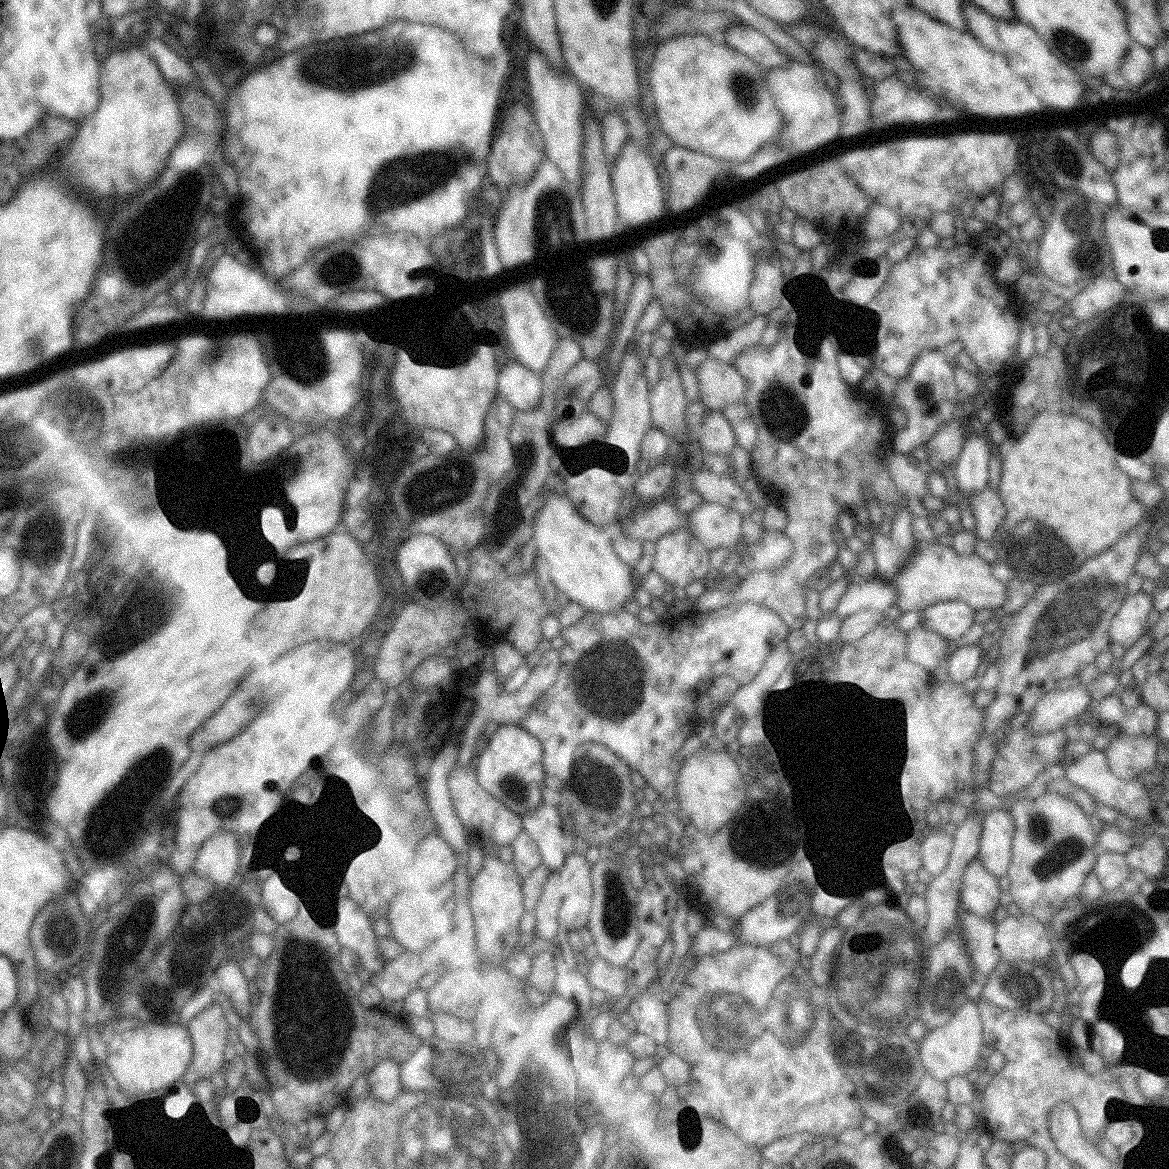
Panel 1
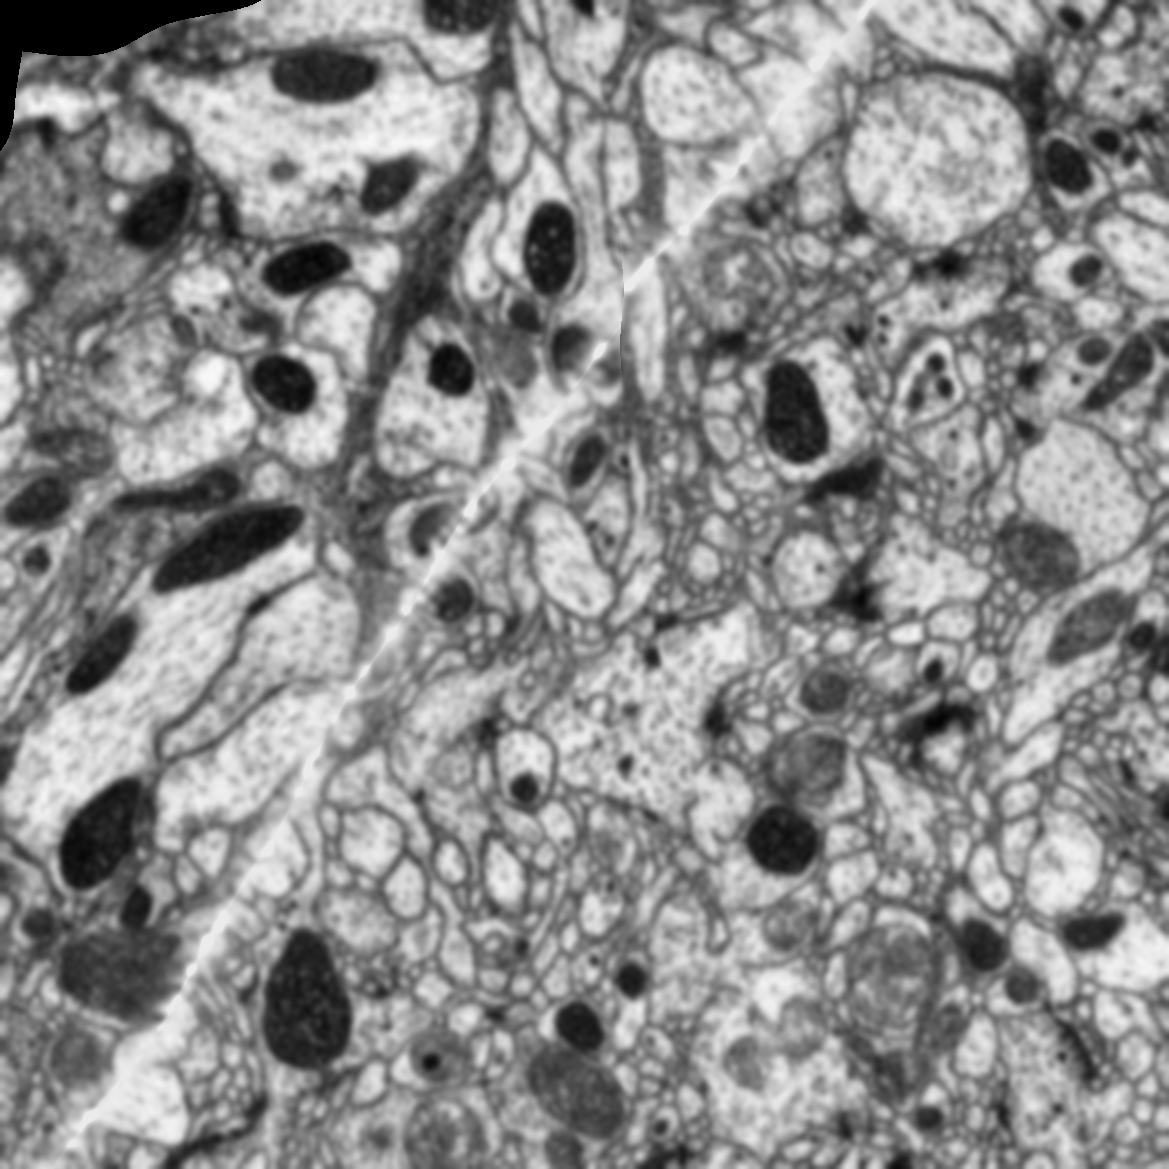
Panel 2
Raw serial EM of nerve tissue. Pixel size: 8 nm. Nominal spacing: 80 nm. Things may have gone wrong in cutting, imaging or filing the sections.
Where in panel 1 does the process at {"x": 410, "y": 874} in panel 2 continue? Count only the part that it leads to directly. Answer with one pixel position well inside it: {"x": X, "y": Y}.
{"x": 416, "y": 921}

